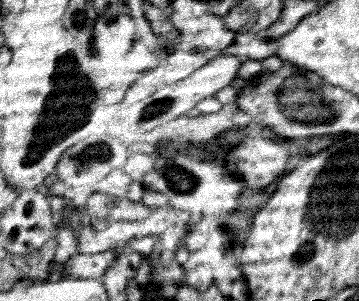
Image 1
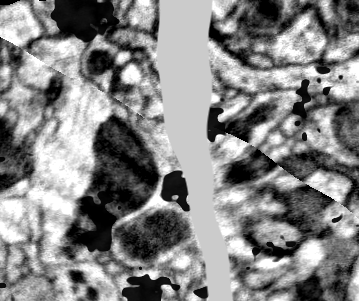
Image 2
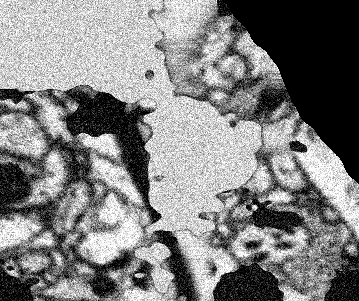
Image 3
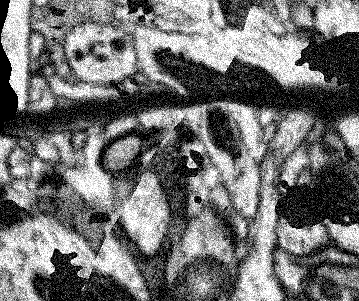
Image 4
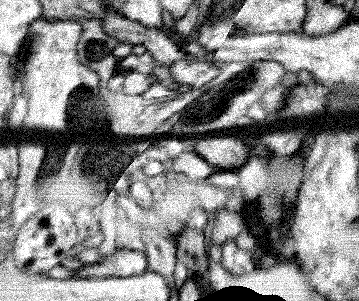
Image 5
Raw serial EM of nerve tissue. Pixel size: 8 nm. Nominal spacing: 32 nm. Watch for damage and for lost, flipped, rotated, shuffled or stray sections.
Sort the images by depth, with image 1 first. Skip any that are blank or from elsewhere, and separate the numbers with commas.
1, 3, 4, 2, 5

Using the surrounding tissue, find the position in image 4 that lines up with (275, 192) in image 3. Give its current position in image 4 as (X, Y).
(63, 95)

